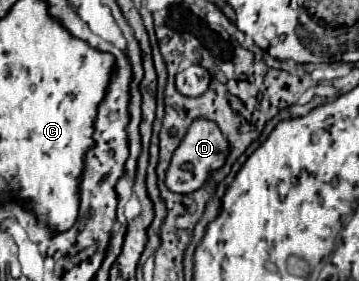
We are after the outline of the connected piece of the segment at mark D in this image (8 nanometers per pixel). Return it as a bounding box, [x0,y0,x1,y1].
[164,119,228,193]

